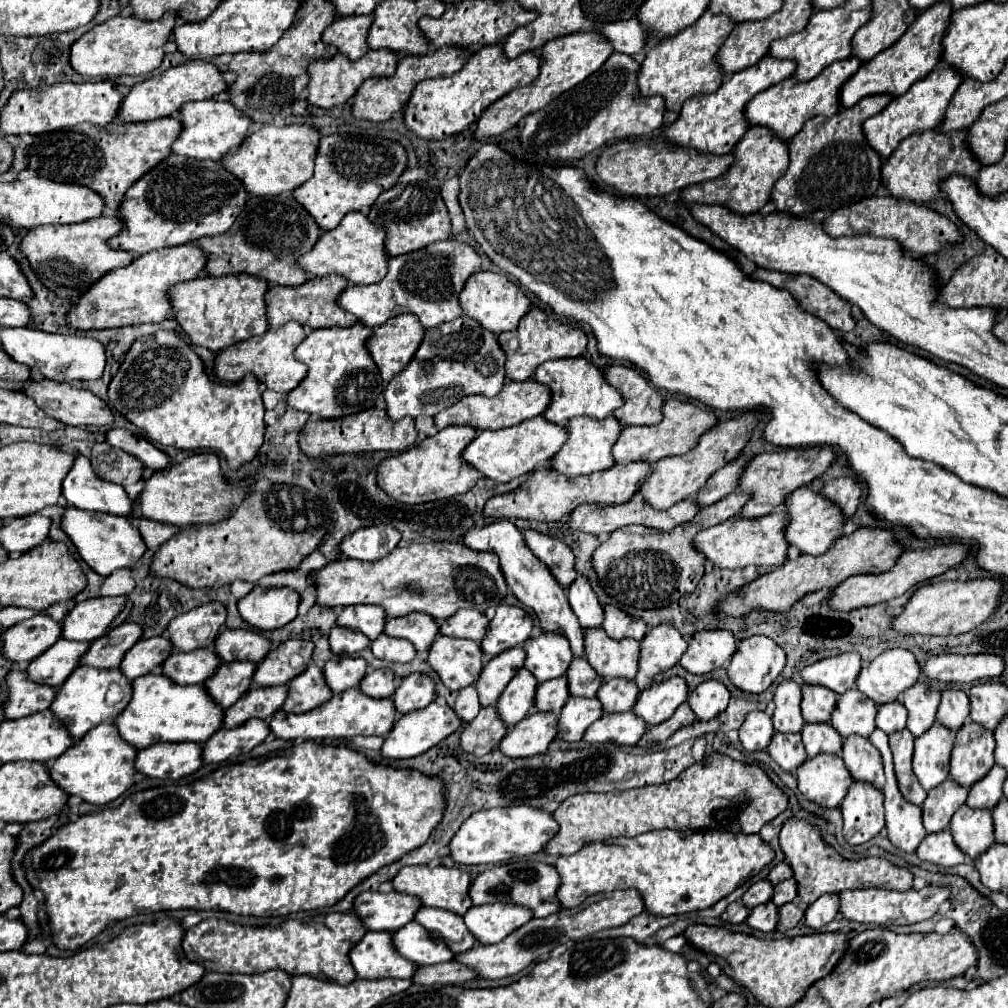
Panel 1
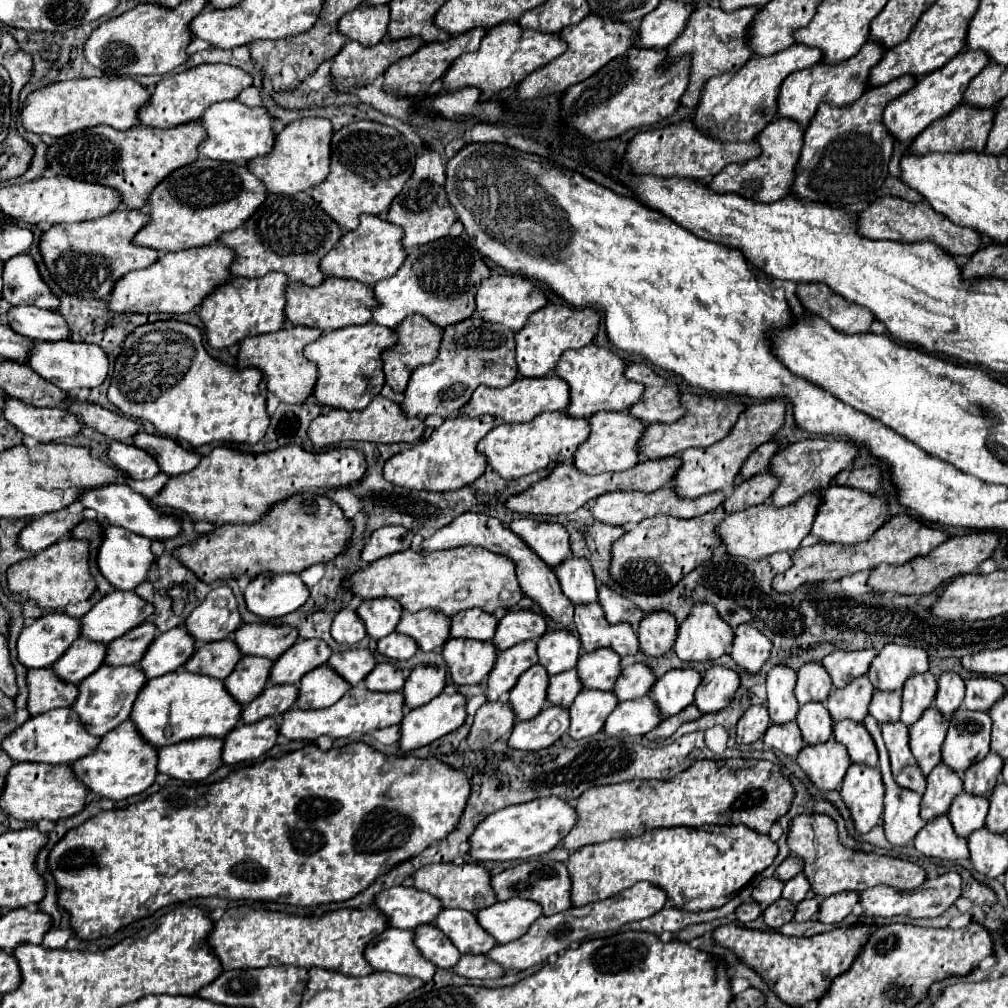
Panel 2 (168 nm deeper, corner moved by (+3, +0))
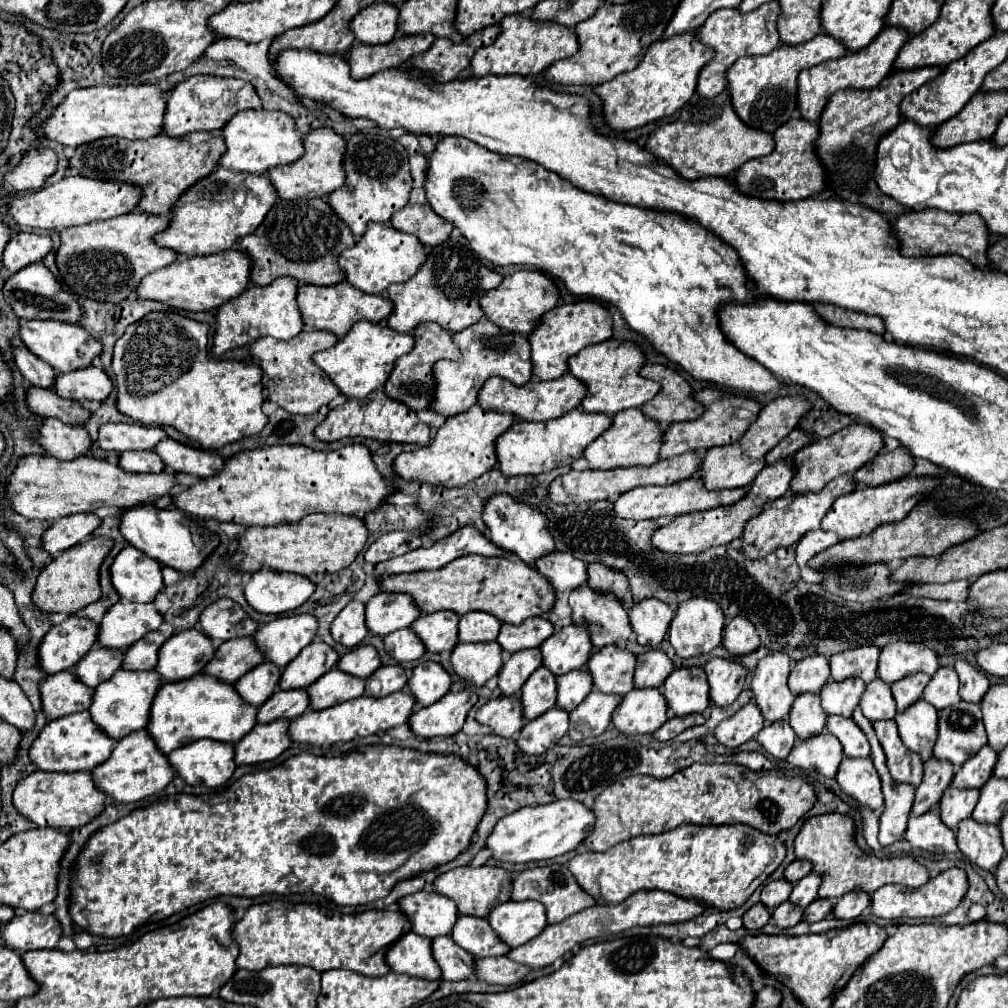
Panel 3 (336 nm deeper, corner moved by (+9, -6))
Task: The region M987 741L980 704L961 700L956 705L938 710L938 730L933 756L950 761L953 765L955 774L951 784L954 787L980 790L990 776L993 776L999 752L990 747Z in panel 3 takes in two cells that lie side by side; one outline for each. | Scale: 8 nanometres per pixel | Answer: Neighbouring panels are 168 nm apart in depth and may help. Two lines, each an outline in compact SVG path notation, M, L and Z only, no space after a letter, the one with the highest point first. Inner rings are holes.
M961 700L956 705L938 710L938 730L933 756L950 761L954 770L958 770L967 759L978 753L987 741L980 704Z
M989 743L984 744L978 753L955 770L951 784L961 789L980 790L990 776L993 776L994 764L998 756L999 752L990 747Z

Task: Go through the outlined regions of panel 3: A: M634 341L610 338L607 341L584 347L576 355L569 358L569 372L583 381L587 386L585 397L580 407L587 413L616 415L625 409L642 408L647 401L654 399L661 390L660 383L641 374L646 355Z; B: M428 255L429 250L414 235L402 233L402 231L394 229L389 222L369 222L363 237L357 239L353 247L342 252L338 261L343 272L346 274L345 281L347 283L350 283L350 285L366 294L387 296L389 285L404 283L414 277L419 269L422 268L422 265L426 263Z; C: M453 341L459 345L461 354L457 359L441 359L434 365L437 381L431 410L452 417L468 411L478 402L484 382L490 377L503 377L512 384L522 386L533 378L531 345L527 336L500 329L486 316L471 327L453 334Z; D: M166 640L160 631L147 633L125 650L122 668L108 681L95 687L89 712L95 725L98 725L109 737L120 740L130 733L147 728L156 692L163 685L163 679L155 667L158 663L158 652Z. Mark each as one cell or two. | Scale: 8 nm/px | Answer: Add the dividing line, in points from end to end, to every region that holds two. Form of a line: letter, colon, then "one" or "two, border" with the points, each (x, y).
A: one
B: one
C: one
D: two, border (122, 668), (138, 670), (154, 670)

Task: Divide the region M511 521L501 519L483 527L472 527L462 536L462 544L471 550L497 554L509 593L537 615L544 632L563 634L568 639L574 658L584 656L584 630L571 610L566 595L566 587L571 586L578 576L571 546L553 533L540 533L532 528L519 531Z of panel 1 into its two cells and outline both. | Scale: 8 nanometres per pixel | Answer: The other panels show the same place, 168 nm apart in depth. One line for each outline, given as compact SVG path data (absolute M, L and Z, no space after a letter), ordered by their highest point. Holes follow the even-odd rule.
M495 520L485 526L476 526L467 530L462 536L462 544L478 552L492 552L500 559L501 571L509 588L509 593L527 609L533 611L540 620L544 632L557 632L563 634L571 646L574 658L584 656L584 630L580 627L579 620L571 610L566 588L560 587L548 567L536 558L531 549L527 547L524 532L514 525L512 520Z
M532 528L523 532L527 547L544 566L548 567L548 571L552 573L559 586L564 588L571 586L578 576L575 554L571 546L555 537L553 533L540 533Z

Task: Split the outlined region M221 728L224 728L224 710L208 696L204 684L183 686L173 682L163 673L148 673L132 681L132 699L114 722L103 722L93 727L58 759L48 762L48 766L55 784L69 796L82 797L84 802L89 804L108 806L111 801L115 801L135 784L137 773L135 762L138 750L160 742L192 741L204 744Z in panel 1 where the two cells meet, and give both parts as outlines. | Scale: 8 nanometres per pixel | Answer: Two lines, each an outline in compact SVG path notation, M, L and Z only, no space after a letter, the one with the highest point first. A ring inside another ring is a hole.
M148 673L132 681L132 699L114 722L123 740L138 750L160 742L204 744L224 728L224 710L208 696L204 684L183 686L163 673Z
M103 722L88 731L82 739L76 740L76 744L67 749L58 759L48 762L48 766L55 784L69 796L82 797L84 802L89 804L108 806L111 801L115 801L135 784L137 752L138 749L123 740L115 722Z

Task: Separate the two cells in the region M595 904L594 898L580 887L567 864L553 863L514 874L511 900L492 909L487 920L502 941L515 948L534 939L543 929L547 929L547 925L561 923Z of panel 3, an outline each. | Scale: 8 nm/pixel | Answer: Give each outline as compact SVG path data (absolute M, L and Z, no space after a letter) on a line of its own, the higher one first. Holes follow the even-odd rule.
M557 863L544 867L538 866L535 869L526 869L519 874L514 874L511 900L519 902L539 901L541 905L546 907L548 924L561 923L571 915L596 904L594 898L580 887L572 872L568 870L567 864L560 865Z
M512 901L498 905L487 917L494 932L509 947L520 947L547 929L546 907L539 901Z

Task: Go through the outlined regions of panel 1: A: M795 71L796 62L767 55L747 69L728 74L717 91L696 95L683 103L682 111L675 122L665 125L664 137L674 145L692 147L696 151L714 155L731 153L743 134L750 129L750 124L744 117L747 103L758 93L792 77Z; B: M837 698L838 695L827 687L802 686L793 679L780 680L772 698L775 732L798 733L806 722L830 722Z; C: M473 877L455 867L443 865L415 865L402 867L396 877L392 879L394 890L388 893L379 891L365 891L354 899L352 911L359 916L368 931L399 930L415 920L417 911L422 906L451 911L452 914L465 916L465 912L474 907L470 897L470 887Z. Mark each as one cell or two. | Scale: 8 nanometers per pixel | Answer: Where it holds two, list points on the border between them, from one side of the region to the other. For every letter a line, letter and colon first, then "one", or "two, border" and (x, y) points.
A: one
B: two, border (802, 686), (800, 713), (805, 722)
C: two, border (393, 890), (410, 895), (413, 894), (423, 905)

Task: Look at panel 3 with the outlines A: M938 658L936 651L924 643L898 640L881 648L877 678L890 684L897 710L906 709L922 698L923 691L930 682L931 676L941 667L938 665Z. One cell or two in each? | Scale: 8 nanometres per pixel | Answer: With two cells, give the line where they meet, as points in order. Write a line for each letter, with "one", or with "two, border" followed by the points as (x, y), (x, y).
A: two, border (930, 676), (926, 672), (918, 671), (902, 676), (890, 684)

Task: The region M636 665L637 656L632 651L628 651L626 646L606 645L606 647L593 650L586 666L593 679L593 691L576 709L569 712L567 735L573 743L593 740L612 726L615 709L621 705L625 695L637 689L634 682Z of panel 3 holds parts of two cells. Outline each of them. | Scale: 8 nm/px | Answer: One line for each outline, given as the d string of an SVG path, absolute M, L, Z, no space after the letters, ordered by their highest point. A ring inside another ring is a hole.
M606 645L593 650L586 668L592 676L593 689L625 696L637 689L634 682L636 665L637 656L626 646Z
M593 689L576 709L569 712L567 735L572 742L590 741L602 735L612 726L614 711L623 699L622 695Z

